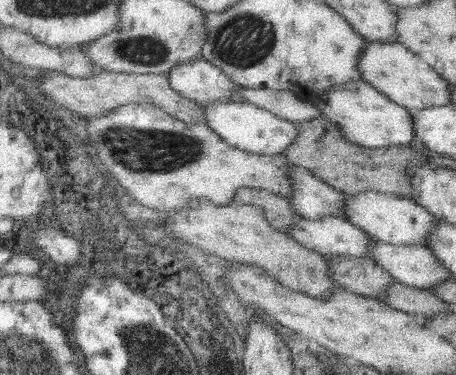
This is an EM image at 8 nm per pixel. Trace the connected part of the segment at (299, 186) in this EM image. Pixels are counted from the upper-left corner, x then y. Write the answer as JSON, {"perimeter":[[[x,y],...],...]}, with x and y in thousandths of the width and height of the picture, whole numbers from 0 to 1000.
{"perimeter":[[[636,437],[636,475],[645,488],[645,515],[634,520],[634,541],[664,584],[754,581],[761,520],[746,504],[713,488],[680,451],[645,437]]]}

